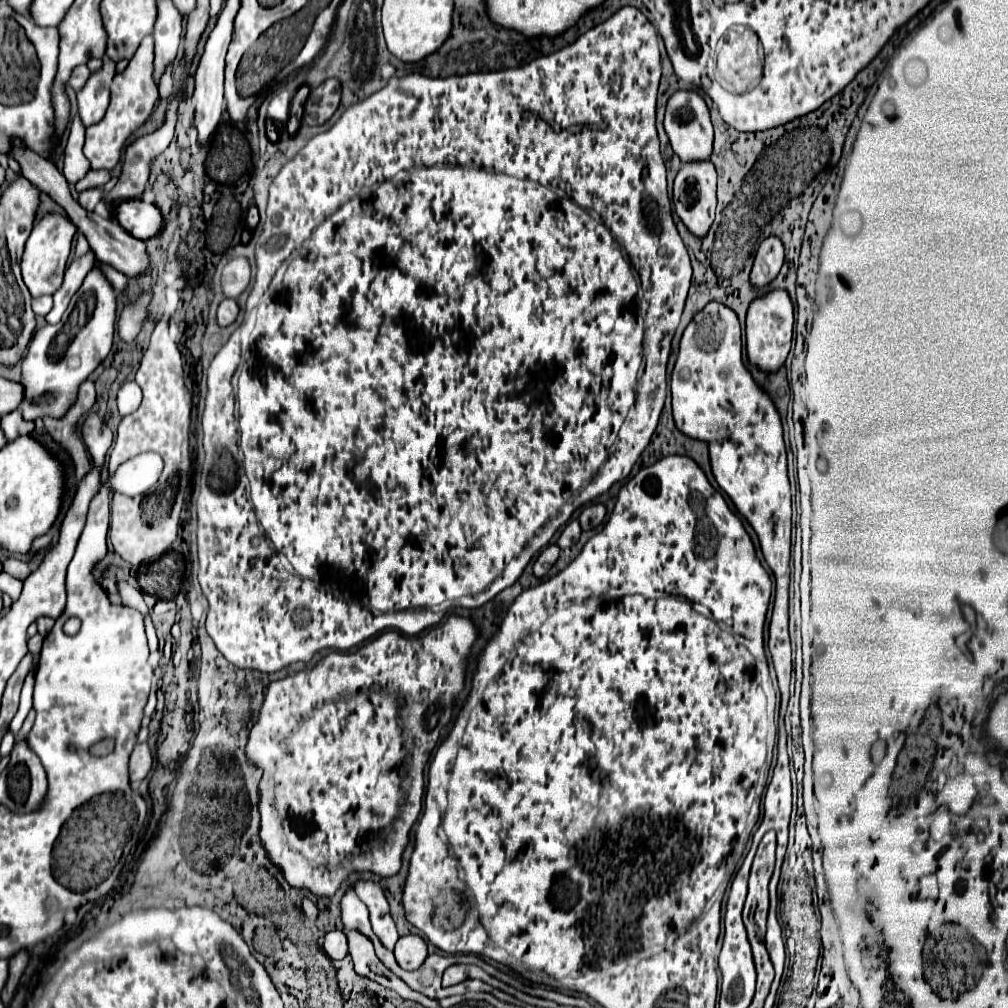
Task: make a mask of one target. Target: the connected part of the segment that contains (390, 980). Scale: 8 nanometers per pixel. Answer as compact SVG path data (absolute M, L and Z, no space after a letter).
M346 931L346 935L348 935L348 951L352 955L354 971L358 975L364 975L376 983L382 983L384 987L396 991L404 999L420 1003L420 993L406 987L406 983L402 983L402 979L398 979L386 965L382 965L382 961L376 957L374 945L368 937L364 937L358 931Z

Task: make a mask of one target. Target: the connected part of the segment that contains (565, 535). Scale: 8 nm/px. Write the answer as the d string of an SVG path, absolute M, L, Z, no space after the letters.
M570 521L570 523L564 527L564 531L562 531L560 539L558 539L558 545L560 545L562 549L570 547L572 543L576 543L576 541L580 539L580 533L582 533L580 523L578 523L578 521Z

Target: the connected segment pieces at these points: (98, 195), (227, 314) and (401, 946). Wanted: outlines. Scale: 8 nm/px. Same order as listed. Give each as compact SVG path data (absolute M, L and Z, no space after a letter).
M94 187L94 189L86 189L86 191L82 191L80 197L78 197L78 203L80 203L84 209L94 211L94 207L96 207L96 203L98 203L100 199L102 199L102 189Z
M224 299L218 307L218 325L226 327L226 325L234 323L238 317L238 311L240 311L240 307L238 307L236 299Z
M420 935L400 937L396 943L396 949L394 949L394 955L396 955L396 961L402 969L414 971L424 963L424 959L428 955L426 941Z

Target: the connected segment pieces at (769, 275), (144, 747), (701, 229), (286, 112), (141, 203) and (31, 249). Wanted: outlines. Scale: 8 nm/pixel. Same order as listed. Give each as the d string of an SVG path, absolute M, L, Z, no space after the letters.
M776 237L764 239L756 251L756 257L754 257L754 267L750 273L750 285L754 289L766 287L770 281L776 279L782 263L784 263L782 241L778 241Z
M140 743L134 747L134 753L130 757L130 783L132 789L136 791L142 783L142 779L150 773L152 769L152 751L148 747L148 743Z
M710 161L702 163L686 163L676 175L674 181L674 211L682 219L682 223L688 227L688 231L704 239L714 223L714 211L716 211L716 171Z
M280 91L272 97L270 107L268 107L268 117L280 123L286 123L290 119L290 103L292 103L292 93Z
M130 199L124 201L116 213L114 213L120 221L120 225L136 239L148 241L152 237L156 237L162 227L164 227L164 215L160 211L160 207L152 201L144 201L144 199Z
M50 213L38 225L34 225L20 263L24 283L30 289L34 299L42 295L54 295L54 291L58 291L58 287L62 285L62 275L66 269L66 259L70 255L70 241L74 233L76 233L76 227L72 225L72 221L64 219L58 213Z

